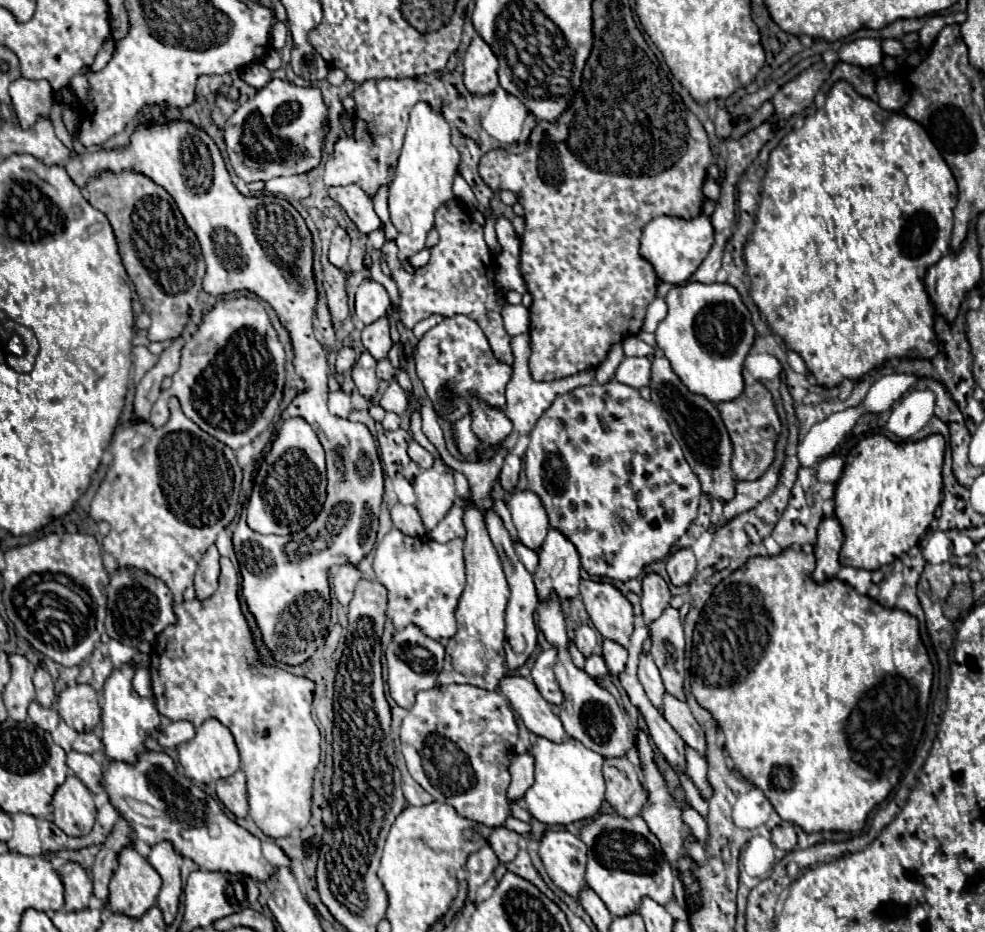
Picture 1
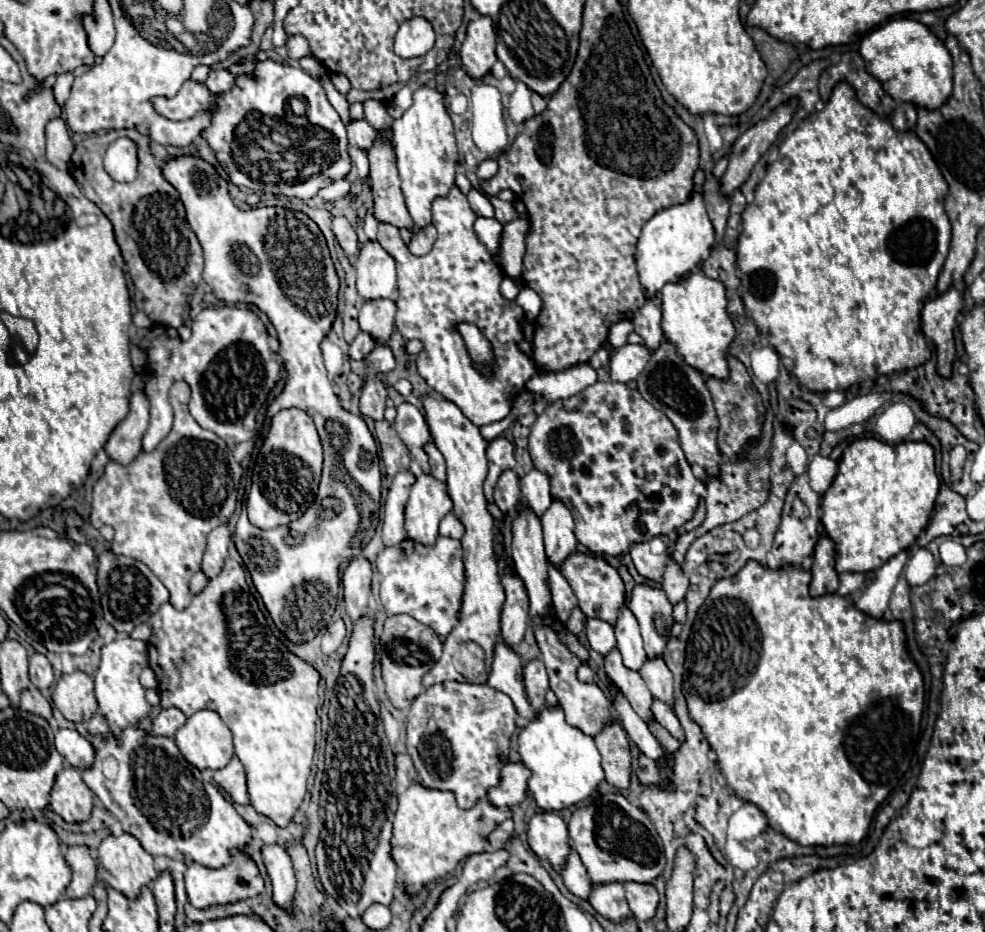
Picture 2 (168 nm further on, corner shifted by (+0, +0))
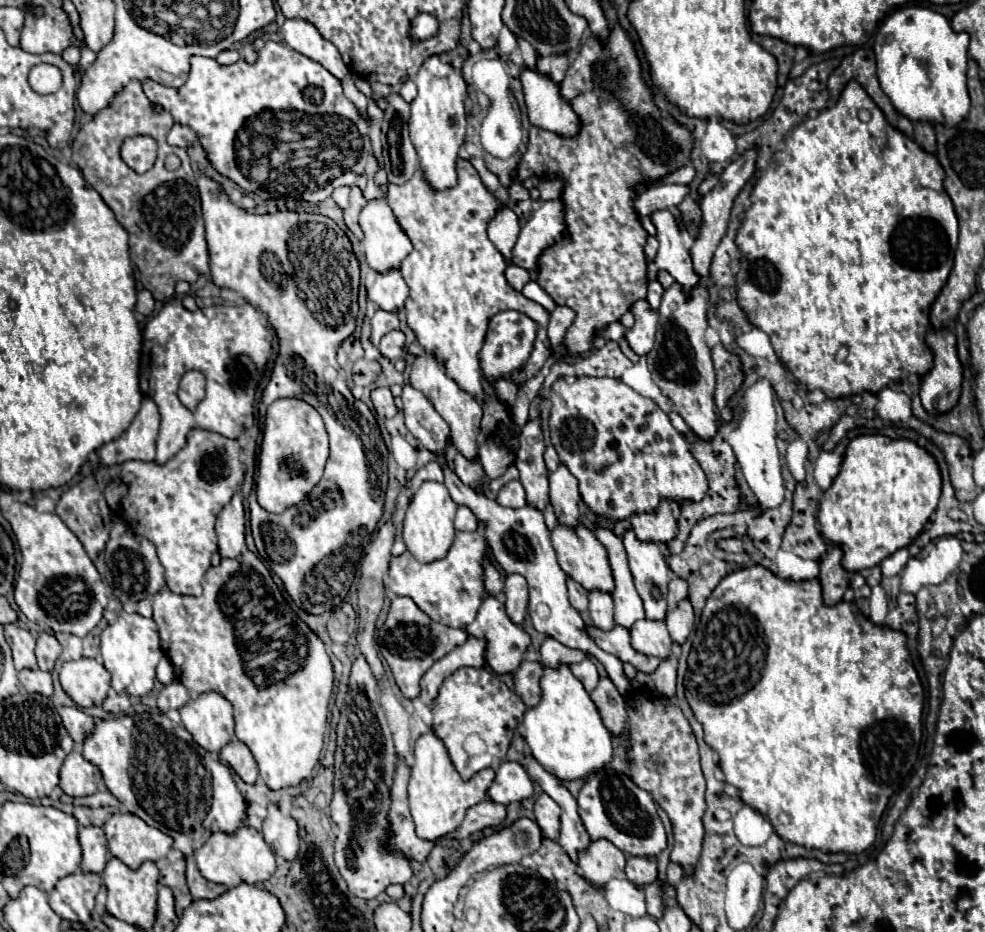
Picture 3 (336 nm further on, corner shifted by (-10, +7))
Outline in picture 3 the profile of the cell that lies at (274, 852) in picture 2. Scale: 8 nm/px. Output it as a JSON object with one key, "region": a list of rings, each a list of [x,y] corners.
{"region":[[[274,803],[268,805],[268,815],[262,821],[264,841],[272,847],[272,851],[288,861],[298,853],[298,825],[292,817],[284,815]]]}

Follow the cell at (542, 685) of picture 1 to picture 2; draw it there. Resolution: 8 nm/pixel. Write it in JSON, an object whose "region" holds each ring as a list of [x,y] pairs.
{"region":[[[530,660],[524,666],[524,686],[530,704],[536,710],[544,710],[546,706],[546,692],[548,692],[548,674],[542,660]]]}

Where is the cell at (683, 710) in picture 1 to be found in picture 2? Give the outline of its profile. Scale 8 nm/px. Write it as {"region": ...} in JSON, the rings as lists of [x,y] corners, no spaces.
{"region":[[[646,660],[642,666],[640,676],[644,678],[648,690],[652,692],[654,698],[664,702],[670,710],[674,710],[674,680],[672,672],[666,668],[664,660]]]}

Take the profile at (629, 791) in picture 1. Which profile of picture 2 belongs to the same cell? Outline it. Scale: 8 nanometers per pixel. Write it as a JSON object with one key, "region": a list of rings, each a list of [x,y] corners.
{"region":[[[616,720],[602,732],[602,736],[594,738],[598,752],[602,754],[602,768],[606,774],[606,782],[618,790],[630,788],[632,780],[632,754],[630,754],[630,740],[620,722]]]}

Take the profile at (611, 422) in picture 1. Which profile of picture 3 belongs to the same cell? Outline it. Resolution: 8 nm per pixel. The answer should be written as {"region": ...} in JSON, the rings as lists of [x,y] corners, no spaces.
{"region":[[[558,377],[550,387],[550,443],[556,445],[560,461],[568,465],[580,483],[580,495],[590,511],[610,521],[626,519],[632,513],[652,511],[662,497],[674,501],[700,501],[708,491],[708,481],[696,457],[690,453],[684,435],[676,431],[668,415],[658,405],[624,385],[620,379],[610,377]]]}

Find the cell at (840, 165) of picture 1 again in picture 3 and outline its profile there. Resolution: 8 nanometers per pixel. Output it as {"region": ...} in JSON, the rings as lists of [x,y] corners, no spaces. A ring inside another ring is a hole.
{"region":[[[850,81],[846,85],[834,107],[824,109],[816,117],[802,121],[790,133],[790,137],[786,137],[784,149],[778,151],[774,157],[776,159],[768,165],[766,173],[754,185],[754,191],[750,195],[752,205],[746,211],[746,217],[736,235],[736,245],[742,255],[740,261],[744,265],[766,265],[766,267],[740,267],[736,273],[738,291],[736,299],[740,309],[746,313],[748,321],[760,331],[768,333],[776,355],[798,379],[798,383],[802,383],[808,391],[820,389],[830,399],[852,397],[864,391],[876,395],[884,387],[888,387],[890,381],[902,381],[912,373],[916,375],[928,373],[928,369],[932,369],[932,351],[924,341],[930,325],[928,311],[952,271],[954,251],[958,245],[958,219],[948,193],[944,193],[942,187],[944,169],[940,169],[936,157],[920,149],[910,137],[906,137],[898,129],[892,129],[892,125],[888,125],[888,121],[884,119],[884,113],[856,81]],[[860,109],[870,111],[872,117],[868,123],[860,121],[858,117]]]}

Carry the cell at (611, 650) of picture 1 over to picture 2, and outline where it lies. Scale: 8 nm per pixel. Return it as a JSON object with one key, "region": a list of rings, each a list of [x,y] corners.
{"region":[[[588,620],[586,622],[586,636],[588,636],[592,650],[596,650],[602,656],[610,654],[616,648],[614,628],[610,624],[606,624],[604,620]]]}

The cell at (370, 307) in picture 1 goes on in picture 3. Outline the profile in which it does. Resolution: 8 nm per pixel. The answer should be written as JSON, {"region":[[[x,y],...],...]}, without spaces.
{"region":[[[386,197],[372,199],[360,211],[360,227],[364,231],[366,261],[374,271],[400,267],[400,261],[412,251],[410,237],[394,217]]]}

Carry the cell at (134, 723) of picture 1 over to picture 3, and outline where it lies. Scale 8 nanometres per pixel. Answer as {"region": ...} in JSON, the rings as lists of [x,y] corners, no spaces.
{"region":[[[118,613],[116,621],[100,633],[100,655],[104,667],[112,673],[112,689],[126,695],[146,695],[154,687],[156,665],[160,661],[162,647],[158,637],[158,625],[154,619],[146,619],[140,613]]]}

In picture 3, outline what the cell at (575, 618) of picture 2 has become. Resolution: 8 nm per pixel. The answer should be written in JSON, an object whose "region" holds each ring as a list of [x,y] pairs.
{"region":[[[568,577],[568,581],[566,581],[566,585],[568,585],[570,605],[572,605],[576,611],[584,611],[584,609],[588,607],[588,591],[586,591],[580,583],[576,583],[574,579],[570,579],[570,577]]]}

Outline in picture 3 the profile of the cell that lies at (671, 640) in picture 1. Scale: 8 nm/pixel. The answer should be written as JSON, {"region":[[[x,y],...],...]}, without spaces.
{"region":[[[632,529],[622,535],[634,585],[644,601],[646,617],[666,617],[666,593],[668,593],[668,565],[660,553],[660,547],[652,541],[640,541]]]}

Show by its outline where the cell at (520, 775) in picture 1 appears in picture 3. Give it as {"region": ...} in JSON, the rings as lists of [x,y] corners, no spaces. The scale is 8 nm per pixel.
{"region":[[[504,761],[500,763],[496,771],[496,779],[488,787],[488,799],[494,803],[510,805],[514,801],[522,801],[526,797],[532,797],[534,787],[532,779],[528,777],[526,769],[520,763]]]}

